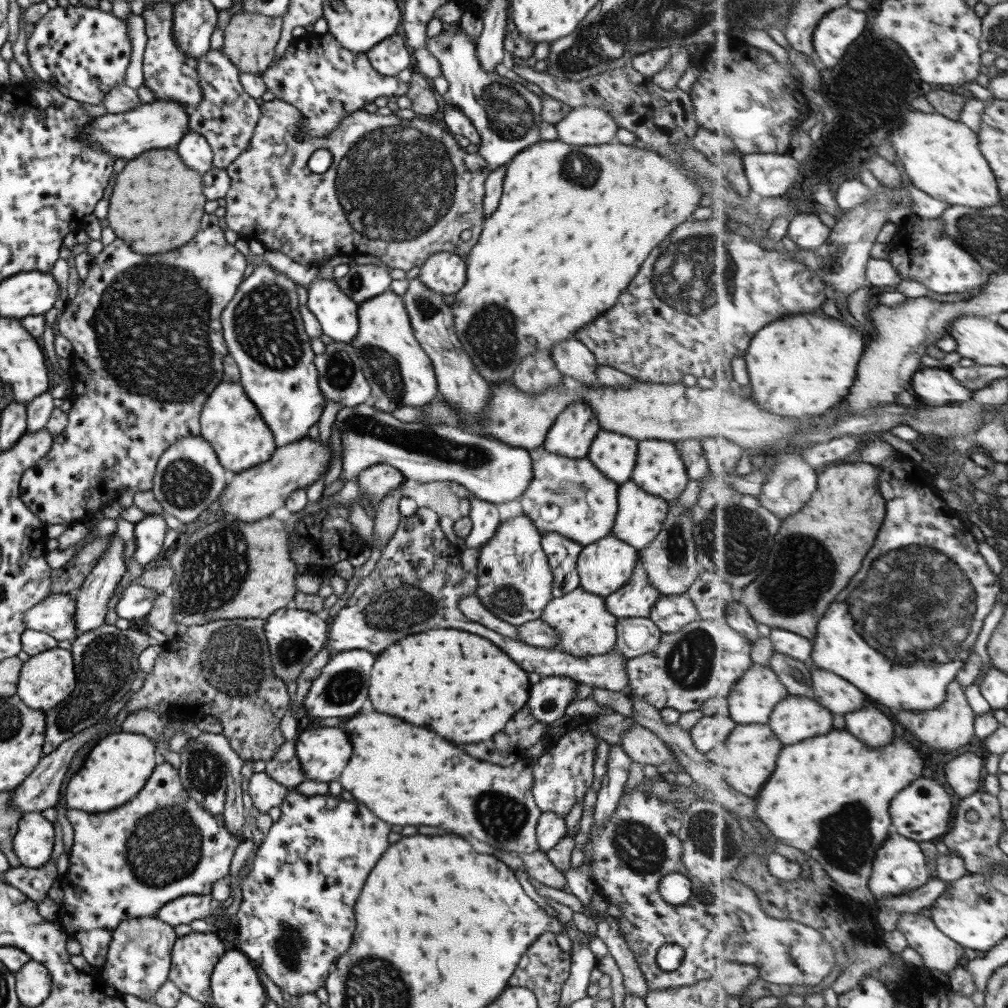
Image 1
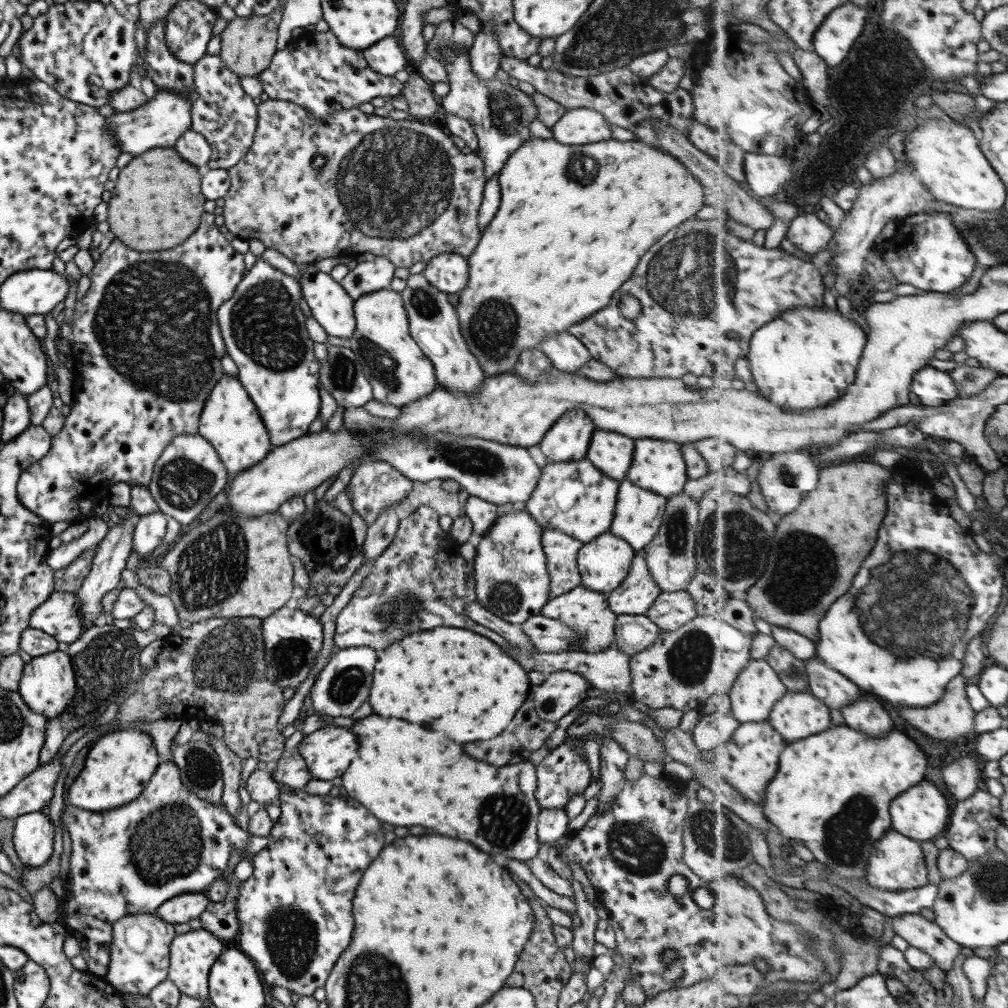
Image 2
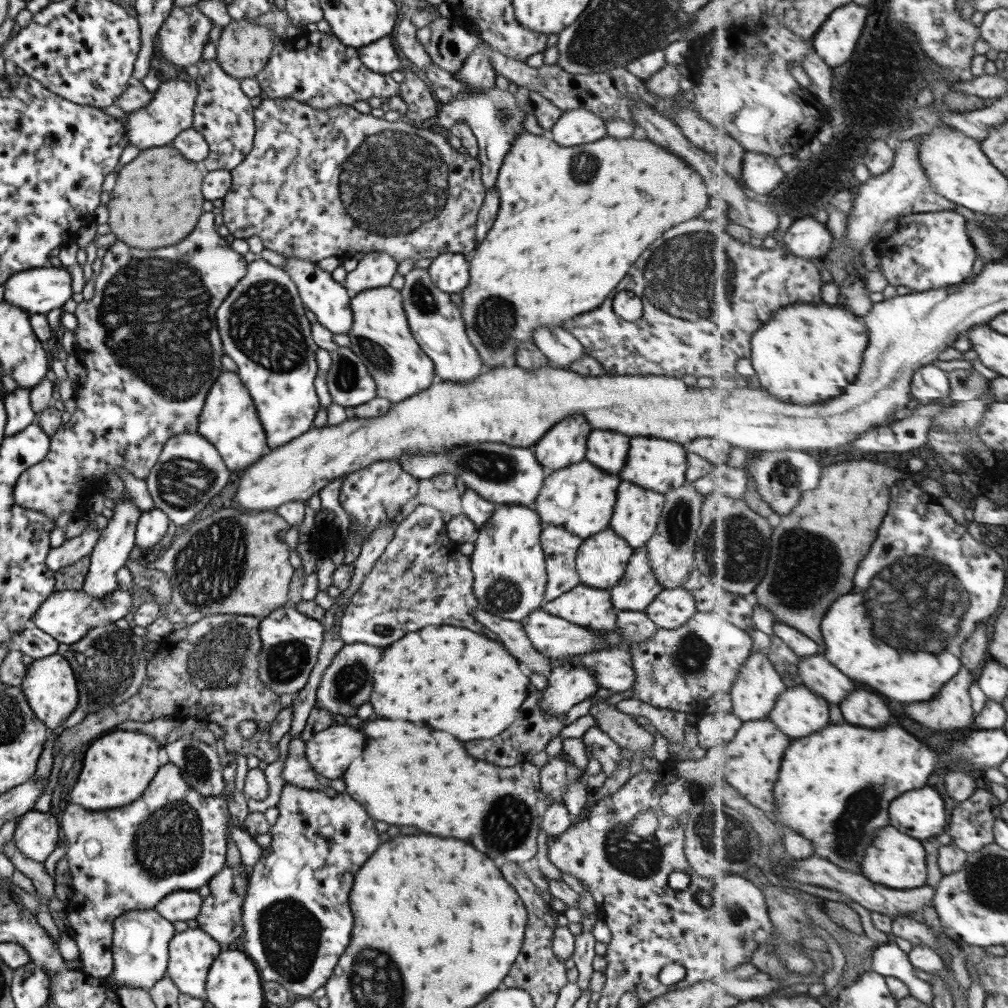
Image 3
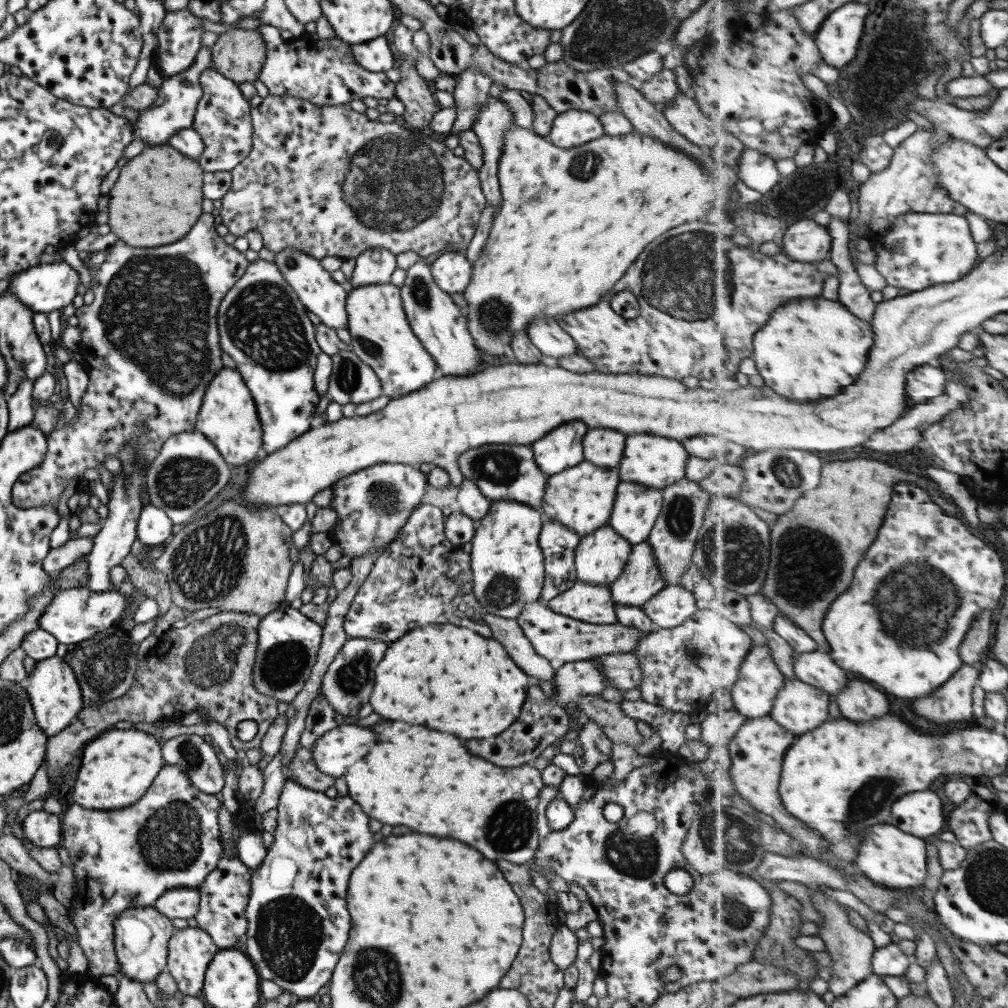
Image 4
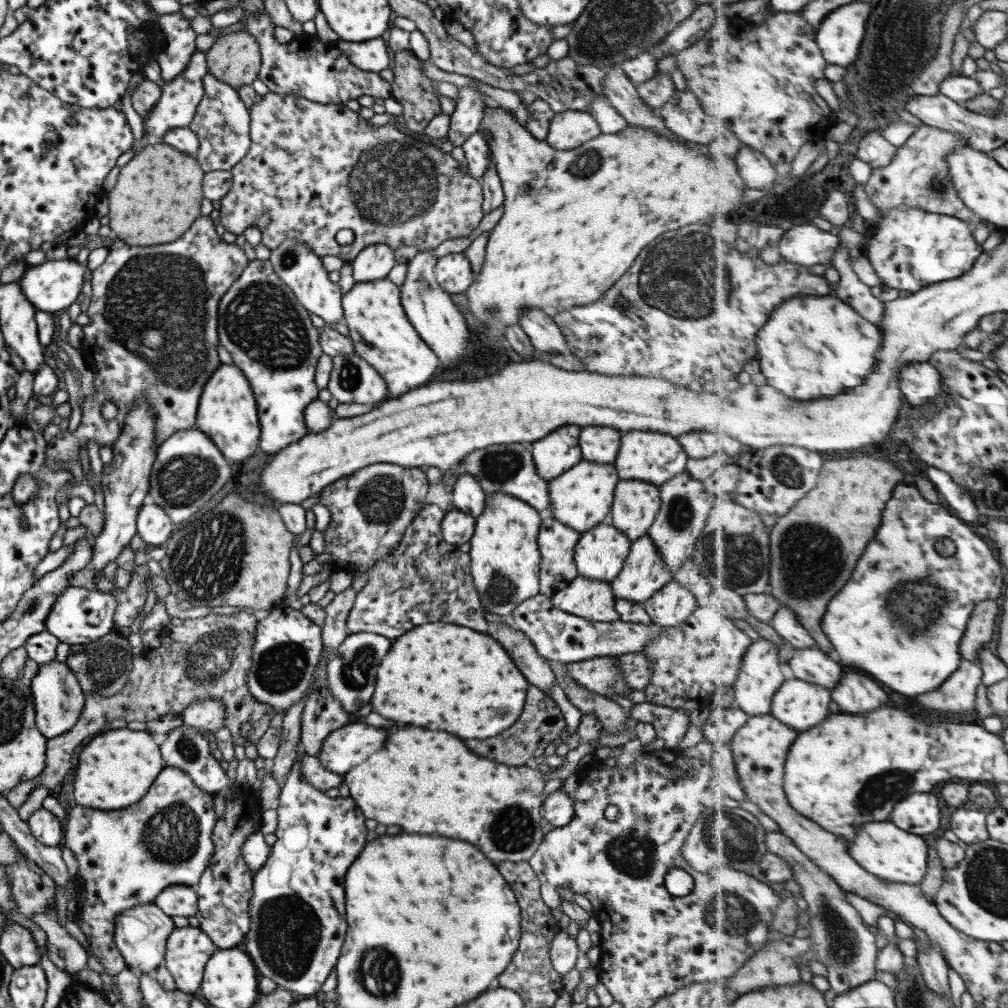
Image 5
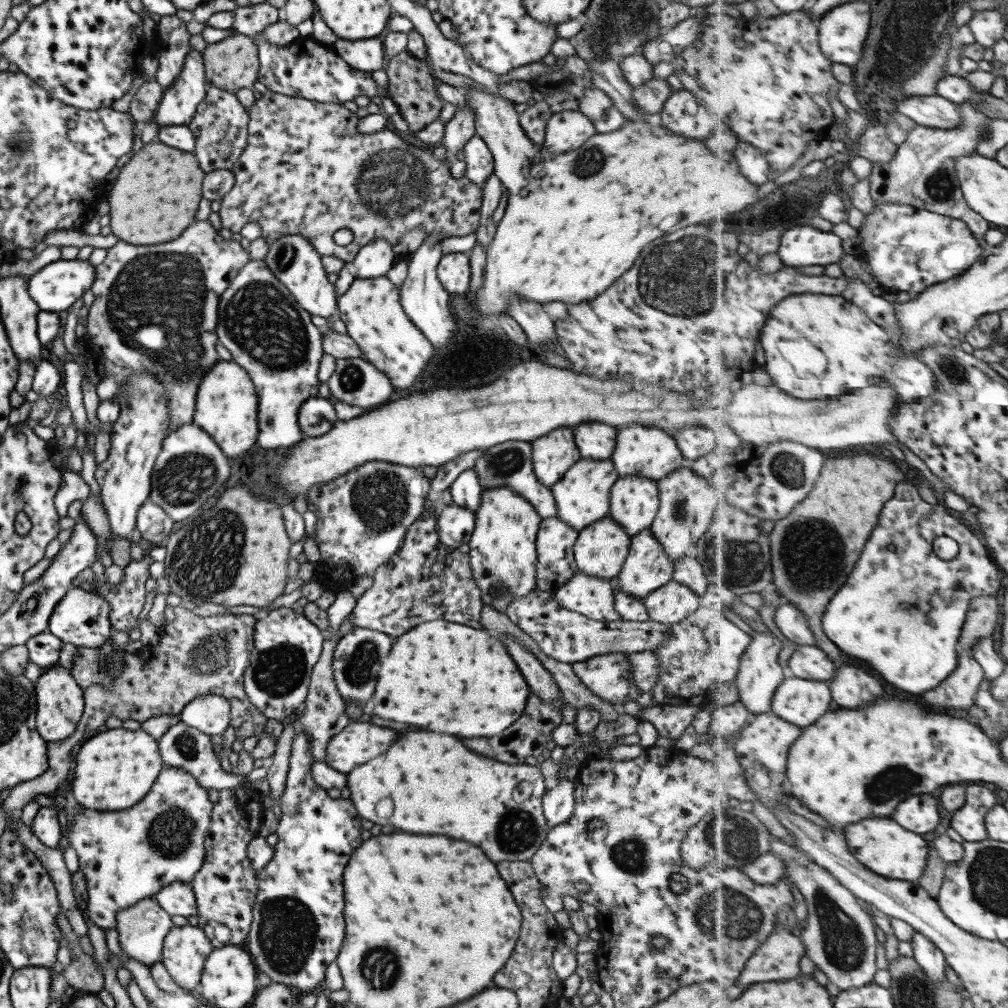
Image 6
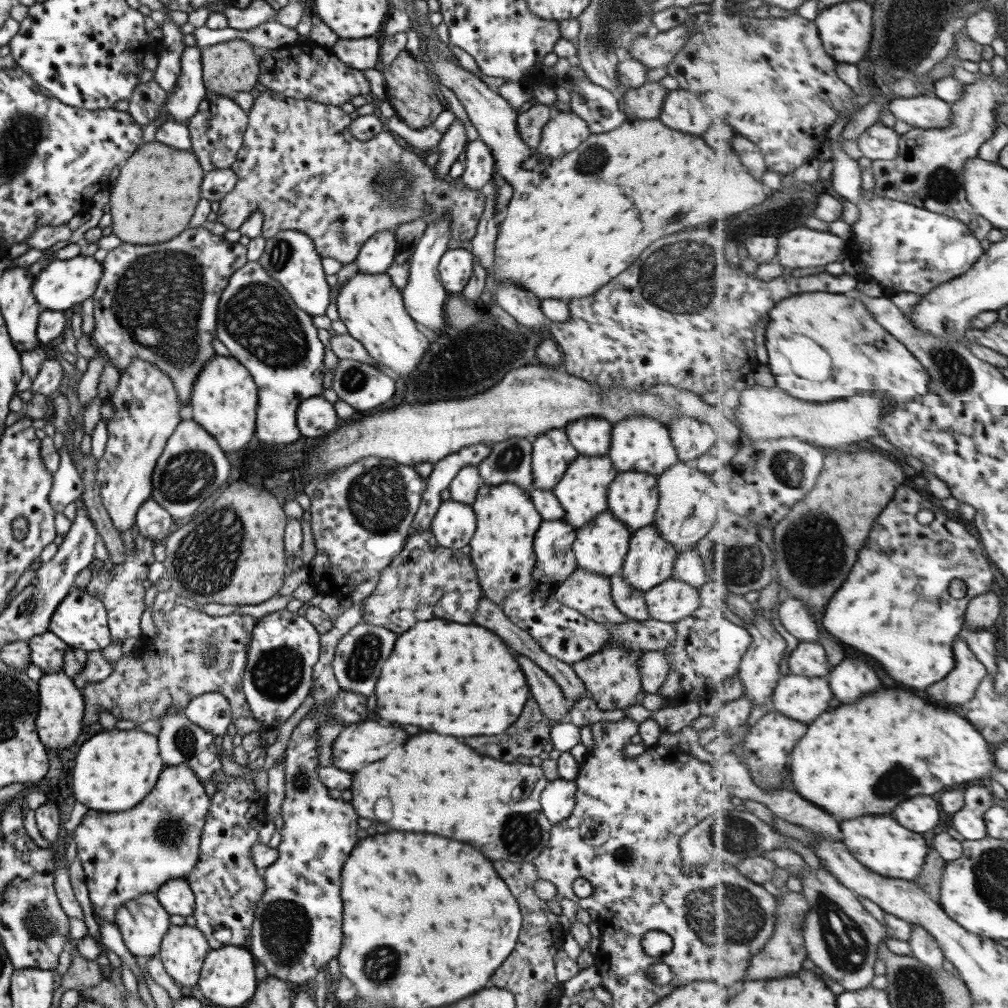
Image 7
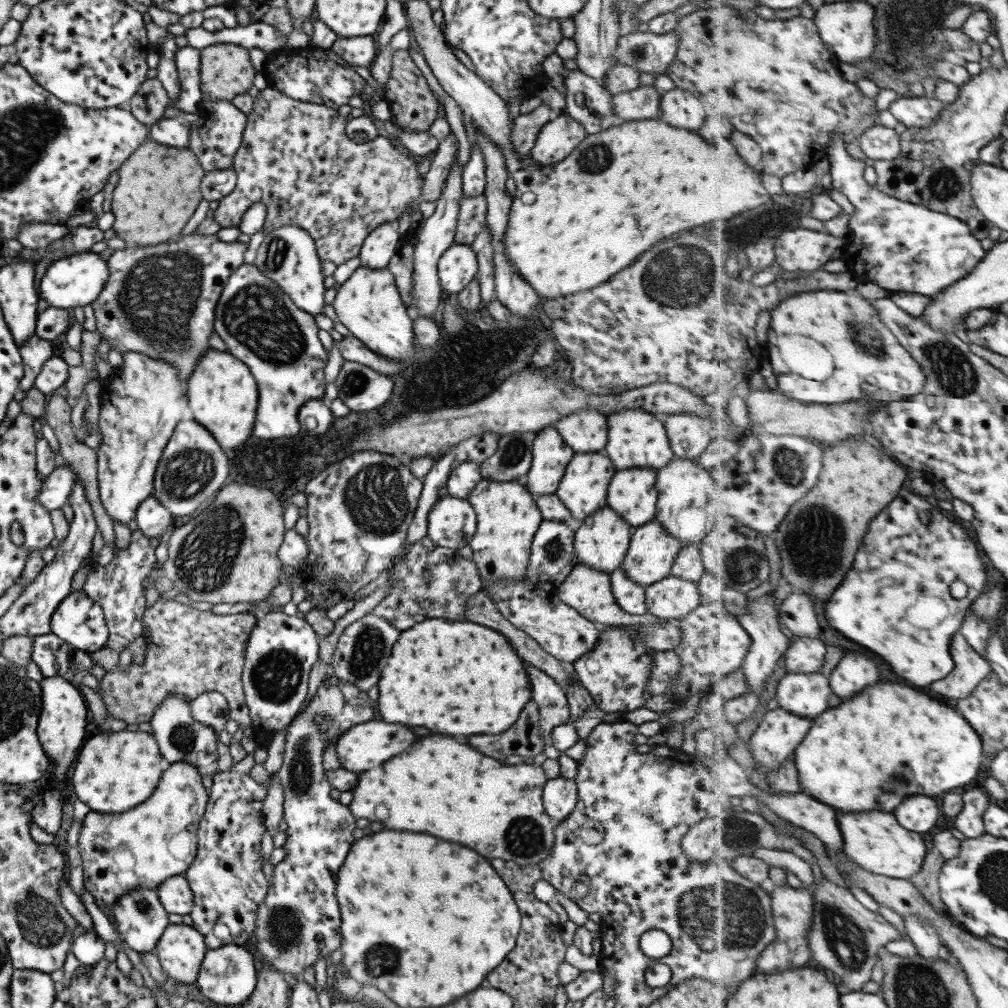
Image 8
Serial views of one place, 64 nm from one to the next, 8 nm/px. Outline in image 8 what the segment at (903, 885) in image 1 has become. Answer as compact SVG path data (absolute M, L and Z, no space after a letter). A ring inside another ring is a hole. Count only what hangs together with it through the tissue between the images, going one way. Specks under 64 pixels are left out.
M891 812L840 814L838 822L844 837L844 852L863 869L883 876L910 880L922 871L928 855L925 840L919 832L903 827Z

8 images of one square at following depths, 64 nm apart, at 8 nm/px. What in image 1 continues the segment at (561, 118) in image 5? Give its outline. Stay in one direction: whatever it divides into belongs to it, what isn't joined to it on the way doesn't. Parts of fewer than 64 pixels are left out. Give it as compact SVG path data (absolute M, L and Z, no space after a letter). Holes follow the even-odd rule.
M585 105L572 108L554 126L556 139L573 146L611 143L617 132L617 125L604 110Z

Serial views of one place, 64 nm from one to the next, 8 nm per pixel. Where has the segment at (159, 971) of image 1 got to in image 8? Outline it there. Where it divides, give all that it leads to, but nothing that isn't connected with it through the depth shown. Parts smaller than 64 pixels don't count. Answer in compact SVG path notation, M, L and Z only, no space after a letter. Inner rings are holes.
M131 889L113 904L111 914L117 924L121 940L125 942L129 949L138 954L153 952L161 937L161 933L169 924L167 921L168 912L165 912L159 902L156 891L153 889Z

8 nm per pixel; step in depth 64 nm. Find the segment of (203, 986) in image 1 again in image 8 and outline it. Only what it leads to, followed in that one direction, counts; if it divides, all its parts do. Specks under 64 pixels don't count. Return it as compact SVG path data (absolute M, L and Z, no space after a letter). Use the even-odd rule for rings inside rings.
M169 923L161 933L153 954L158 958L164 974L182 984L195 982L201 959L204 957L205 943L203 937L191 925Z

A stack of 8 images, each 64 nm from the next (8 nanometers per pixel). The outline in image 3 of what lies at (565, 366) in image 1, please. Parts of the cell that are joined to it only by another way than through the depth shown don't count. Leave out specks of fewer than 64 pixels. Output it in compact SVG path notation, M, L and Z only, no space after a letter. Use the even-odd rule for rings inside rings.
M537 328L532 344L543 354L549 365L569 370L569 364L581 356L583 347L561 328Z

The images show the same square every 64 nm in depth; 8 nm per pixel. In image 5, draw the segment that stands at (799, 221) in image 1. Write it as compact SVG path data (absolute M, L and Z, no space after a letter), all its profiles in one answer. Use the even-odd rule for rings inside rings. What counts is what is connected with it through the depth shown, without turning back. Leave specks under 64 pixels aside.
M807 223L787 230L777 246L783 259L803 266L815 266L831 264L841 242L840 236L834 232Z

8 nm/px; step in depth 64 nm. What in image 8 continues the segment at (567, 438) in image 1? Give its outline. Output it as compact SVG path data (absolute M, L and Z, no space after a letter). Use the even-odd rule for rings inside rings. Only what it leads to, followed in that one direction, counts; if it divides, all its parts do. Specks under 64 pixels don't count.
M551 426L536 432L532 458L526 474L526 489L532 495L554 494L569 460L575 452Z

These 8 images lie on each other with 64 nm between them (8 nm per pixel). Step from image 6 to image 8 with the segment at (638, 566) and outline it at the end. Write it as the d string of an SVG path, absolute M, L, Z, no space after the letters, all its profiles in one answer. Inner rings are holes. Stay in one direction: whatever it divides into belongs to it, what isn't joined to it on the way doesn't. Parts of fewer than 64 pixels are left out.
M653 518L648 523L633 528L630 543L620 567L629 580L645 588L670 574L671 565L681 547L680 542L669 536L661 523Z

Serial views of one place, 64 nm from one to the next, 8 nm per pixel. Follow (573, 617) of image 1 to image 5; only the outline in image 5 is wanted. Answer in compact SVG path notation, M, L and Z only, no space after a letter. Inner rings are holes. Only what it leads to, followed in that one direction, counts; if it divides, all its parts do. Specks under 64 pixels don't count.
M577 575L549 598L551 606L591 622L610 623L618 619L609 582Z

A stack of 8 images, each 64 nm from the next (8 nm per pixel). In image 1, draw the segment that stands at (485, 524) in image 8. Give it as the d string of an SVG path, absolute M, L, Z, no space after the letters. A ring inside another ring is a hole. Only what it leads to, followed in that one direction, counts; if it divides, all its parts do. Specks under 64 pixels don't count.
M521 514L500 522L488 542L478 548L476 589L473 593L493 616L516 627L527 621L539 619L543 607L552 600L552 574L545 553L540 547L540 535L531 520Z

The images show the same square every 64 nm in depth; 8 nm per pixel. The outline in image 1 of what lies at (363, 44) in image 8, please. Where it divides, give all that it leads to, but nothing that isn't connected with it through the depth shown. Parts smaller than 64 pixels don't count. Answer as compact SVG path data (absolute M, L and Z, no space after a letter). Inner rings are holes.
M391 35L369 48L364 55L375 72L383 76L396 76L401 70L412 65L411 52L399 35Z

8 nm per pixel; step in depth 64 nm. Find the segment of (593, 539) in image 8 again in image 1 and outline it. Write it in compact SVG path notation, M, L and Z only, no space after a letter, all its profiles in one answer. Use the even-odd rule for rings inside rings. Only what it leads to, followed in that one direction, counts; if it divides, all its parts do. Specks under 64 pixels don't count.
M605 535L594 543L582 546L576 560L576 571L579 577L578 586L585 592L605 598L619 590L632 575L634 564L638 559L638 550L617 540L613 535Z

